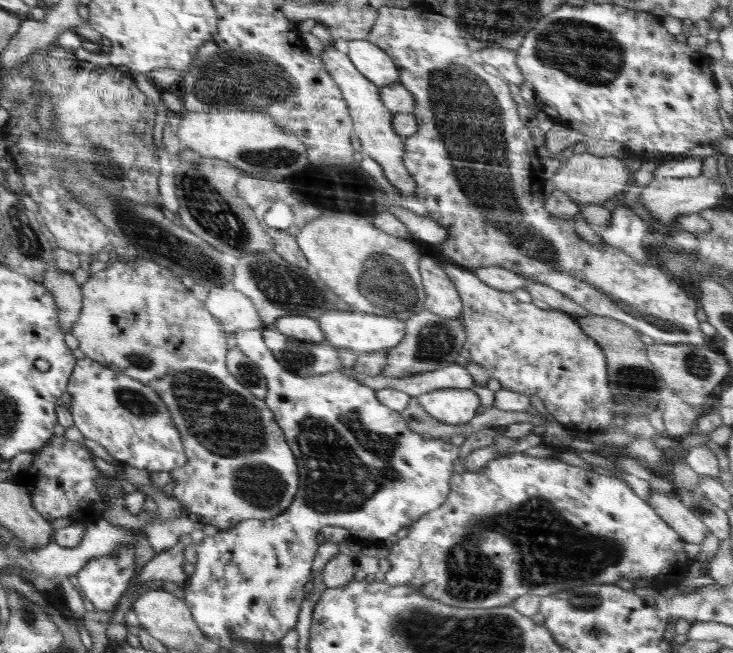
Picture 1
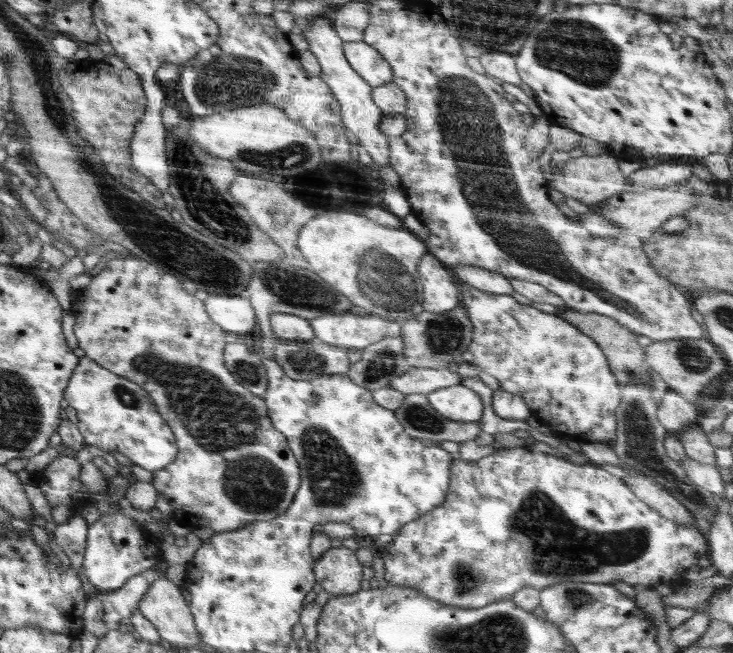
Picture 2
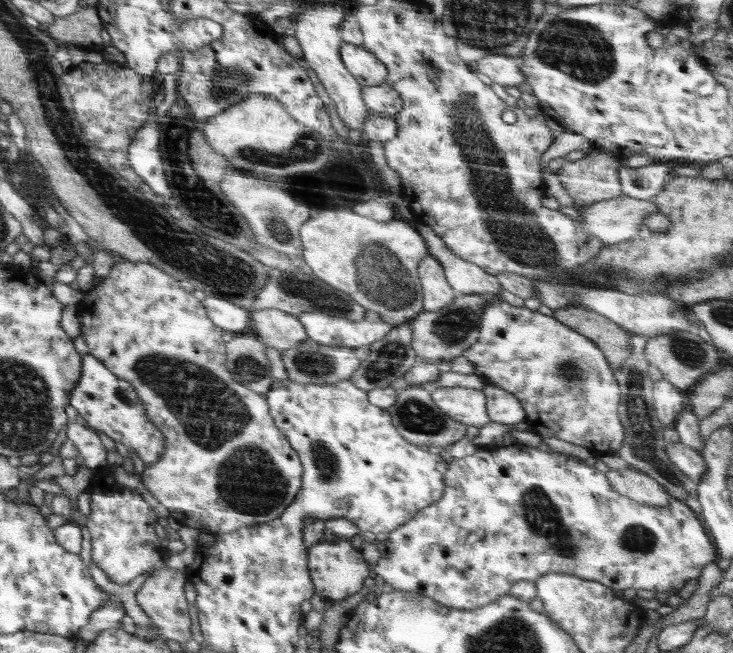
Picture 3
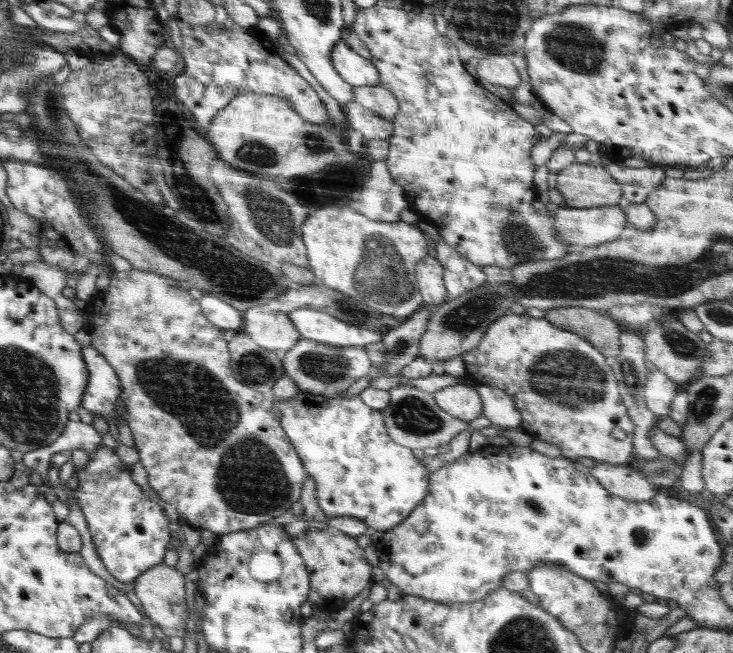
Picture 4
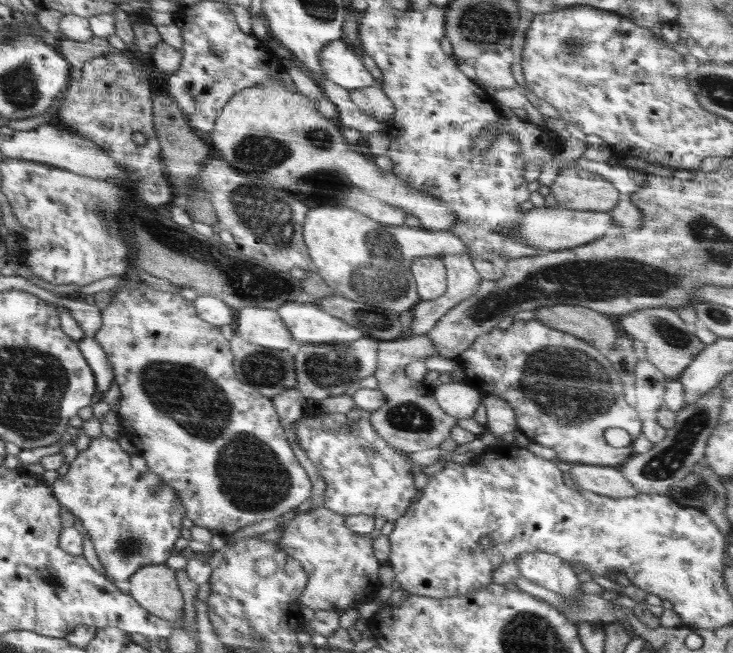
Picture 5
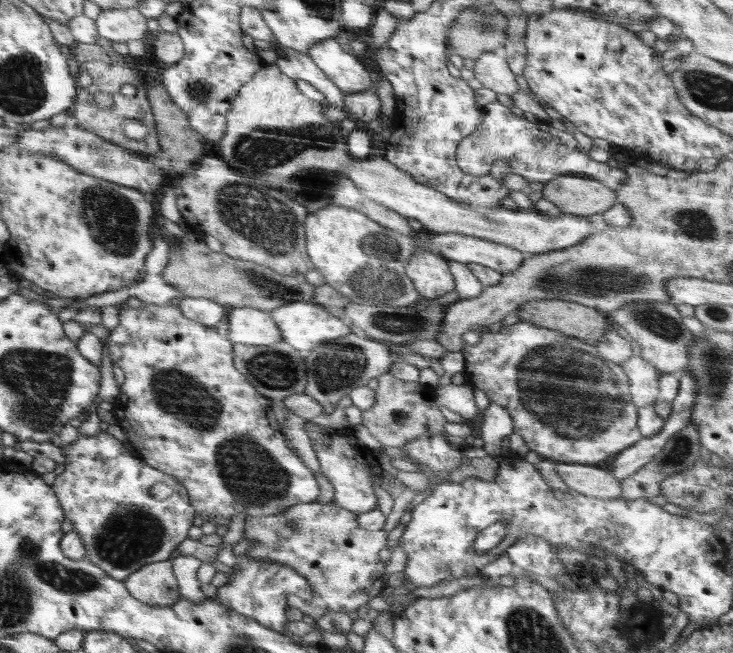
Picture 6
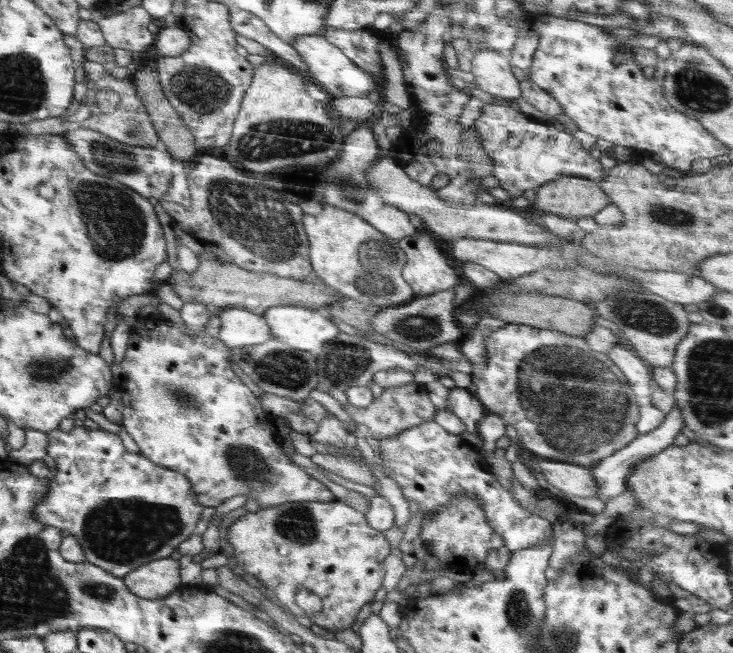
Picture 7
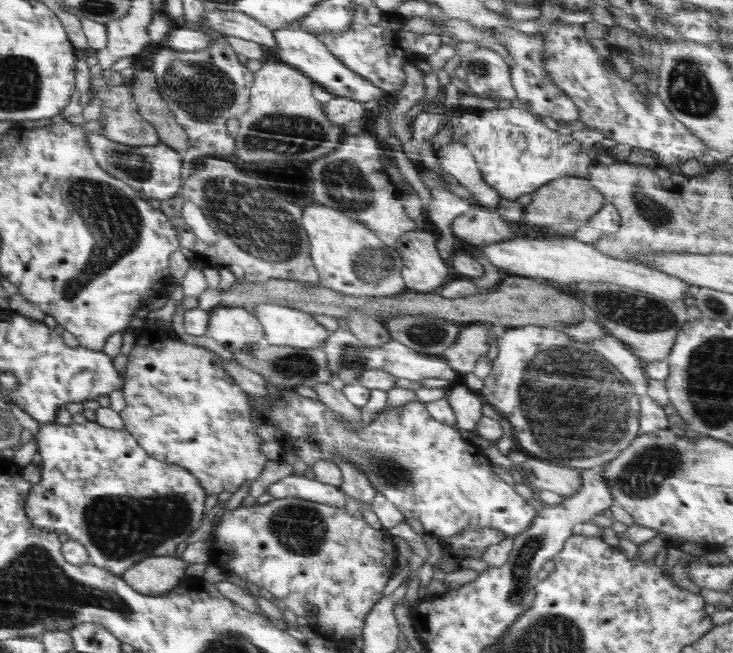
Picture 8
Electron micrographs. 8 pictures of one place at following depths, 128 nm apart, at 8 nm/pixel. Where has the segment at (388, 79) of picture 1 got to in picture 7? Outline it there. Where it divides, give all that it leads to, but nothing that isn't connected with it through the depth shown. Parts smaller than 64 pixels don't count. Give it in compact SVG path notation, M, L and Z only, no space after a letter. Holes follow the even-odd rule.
M322 34L302 35L291 42L291 47L307 64L311 80L328 92L331 98L365 96L375 90L373 75L358 68L337 46L330 44Z

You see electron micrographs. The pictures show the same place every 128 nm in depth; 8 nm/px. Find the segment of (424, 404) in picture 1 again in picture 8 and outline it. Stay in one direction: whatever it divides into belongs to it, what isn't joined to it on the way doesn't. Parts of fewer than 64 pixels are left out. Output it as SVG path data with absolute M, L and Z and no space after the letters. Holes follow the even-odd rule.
M466 385L452 388L448 403L456 416L458 430L475 431L480 418L482 418L482 405L485 404L480 395Z

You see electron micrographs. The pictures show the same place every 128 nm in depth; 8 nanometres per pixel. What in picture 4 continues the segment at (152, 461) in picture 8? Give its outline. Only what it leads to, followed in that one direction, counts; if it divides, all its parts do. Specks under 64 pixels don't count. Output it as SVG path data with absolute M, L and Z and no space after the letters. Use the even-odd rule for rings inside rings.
M102 444L89 456L88 463L75 471L75 474L80 485L74 490L74 499L86 519L96 552L106 570L120 582L134 583L135 578L149 568L163 564L164 555L171 541L169 521L162 507L148 500L142 488L134 484L131 467L122 463L110 447Z

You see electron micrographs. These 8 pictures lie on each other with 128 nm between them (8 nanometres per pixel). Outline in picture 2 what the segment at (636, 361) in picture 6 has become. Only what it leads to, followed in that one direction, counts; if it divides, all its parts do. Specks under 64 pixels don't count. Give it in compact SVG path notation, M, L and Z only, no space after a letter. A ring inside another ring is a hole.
M668 389L657 406L657 420L669 432L677 433L698 423L700 415L696 403L682 398L678 392L671 389Z

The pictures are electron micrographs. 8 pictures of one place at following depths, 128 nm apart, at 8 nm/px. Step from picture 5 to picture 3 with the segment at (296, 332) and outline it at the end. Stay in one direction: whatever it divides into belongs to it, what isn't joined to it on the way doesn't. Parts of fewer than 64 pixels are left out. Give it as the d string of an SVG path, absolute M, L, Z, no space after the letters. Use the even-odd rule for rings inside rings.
M301 312L298 320L306 334L318 344L356 349L382 340L393 328L388 322L364 322L328 316L322 312Z

